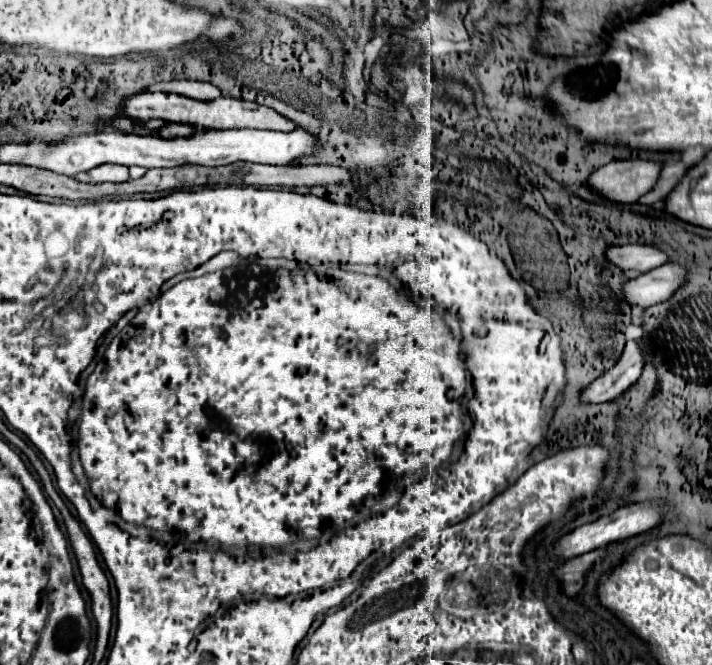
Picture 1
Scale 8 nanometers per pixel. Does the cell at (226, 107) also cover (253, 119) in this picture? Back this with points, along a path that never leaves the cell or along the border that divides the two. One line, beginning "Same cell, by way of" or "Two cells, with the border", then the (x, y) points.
Same cell, by way of (229, 112)

